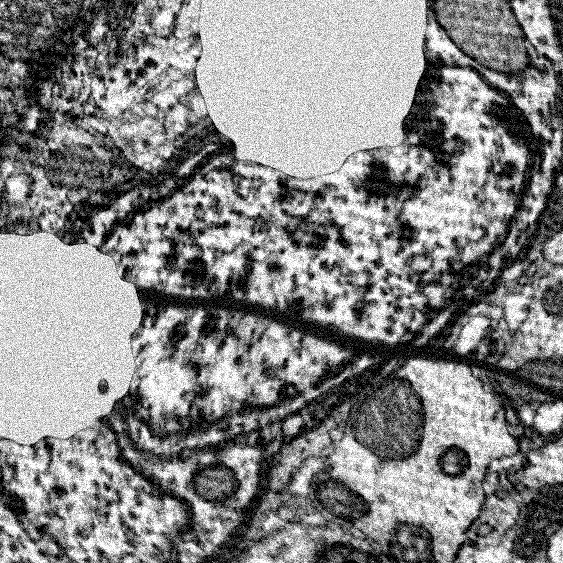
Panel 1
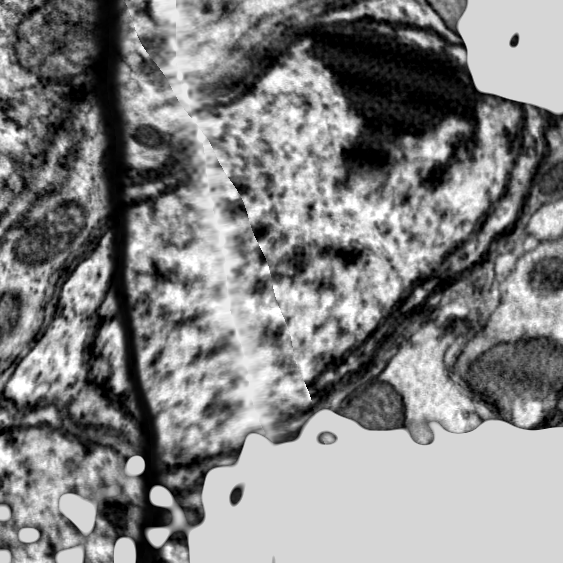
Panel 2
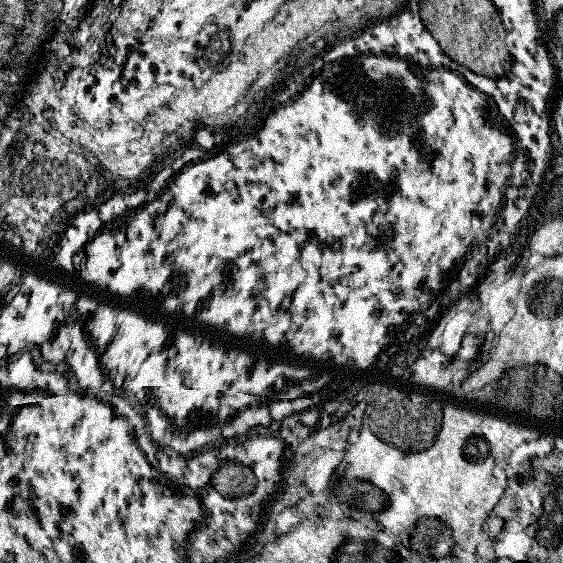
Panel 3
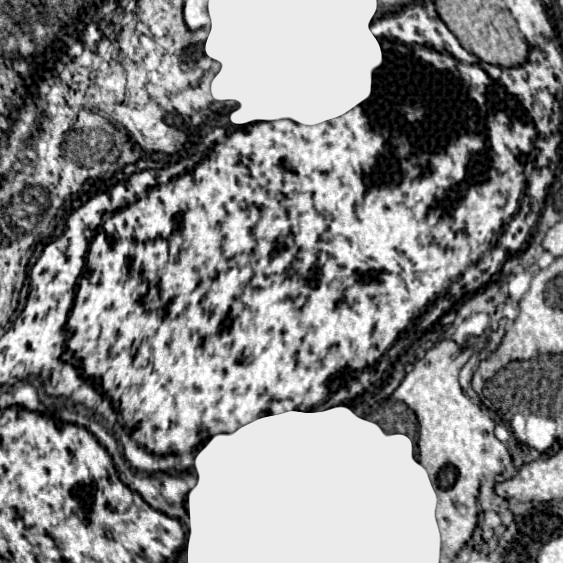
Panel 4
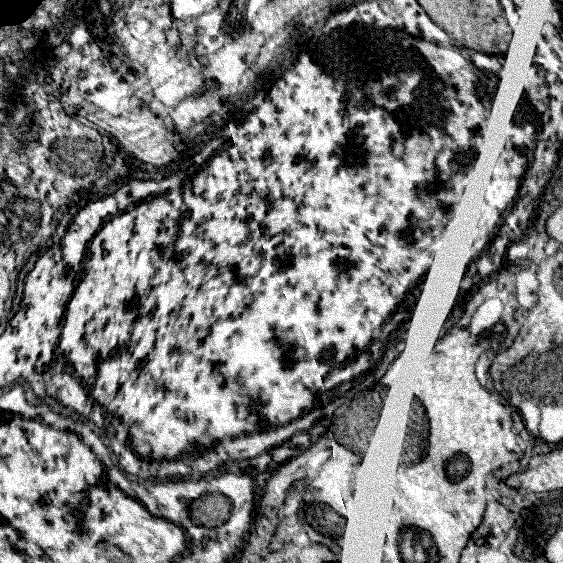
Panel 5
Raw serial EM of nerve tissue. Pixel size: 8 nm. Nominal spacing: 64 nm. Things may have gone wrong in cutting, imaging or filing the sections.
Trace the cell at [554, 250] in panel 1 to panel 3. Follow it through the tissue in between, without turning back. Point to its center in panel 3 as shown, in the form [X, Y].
[561, 236]

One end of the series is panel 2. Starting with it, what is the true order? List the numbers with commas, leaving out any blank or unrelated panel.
2, 4, 5, 1, 3

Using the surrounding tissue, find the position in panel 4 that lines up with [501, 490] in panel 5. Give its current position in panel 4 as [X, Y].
[494, 498]

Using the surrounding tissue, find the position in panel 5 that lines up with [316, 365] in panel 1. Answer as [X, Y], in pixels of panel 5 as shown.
[303, 395]

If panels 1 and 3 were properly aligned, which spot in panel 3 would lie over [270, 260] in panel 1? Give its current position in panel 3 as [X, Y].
[252, 264]

